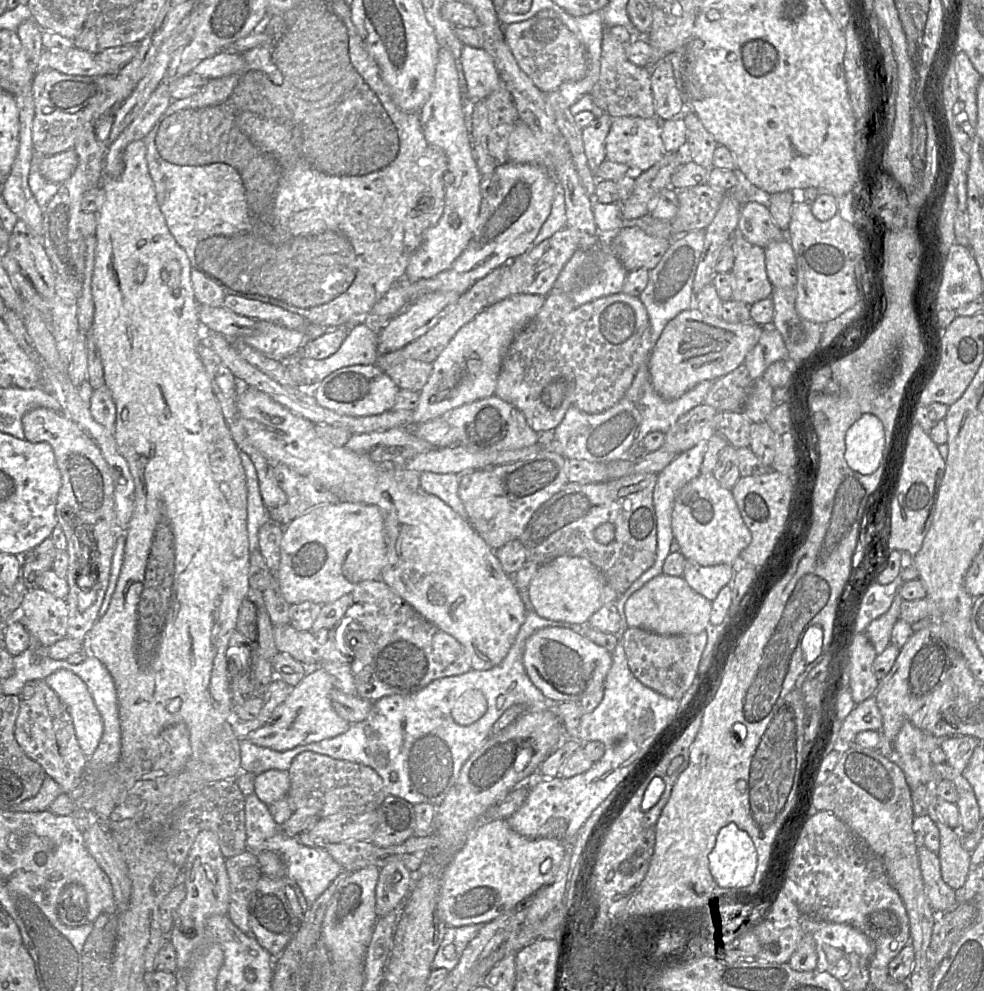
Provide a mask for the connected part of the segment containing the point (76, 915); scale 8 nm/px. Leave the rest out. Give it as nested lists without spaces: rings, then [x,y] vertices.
[[[76,882],[65,885],[59,895],[58,917],[69,927],[78,927],[88,922],[88,899],[85,888]]]

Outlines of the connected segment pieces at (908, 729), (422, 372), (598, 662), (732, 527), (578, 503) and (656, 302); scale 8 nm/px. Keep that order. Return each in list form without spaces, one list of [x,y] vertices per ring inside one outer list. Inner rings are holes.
[[[906,723],[894,740],[894,760],[903,771],[910,790],[936,779],[930,754],[940,747],[945,737],[925,733]]]
[[[407,359],[387,369],[384,373],[388,375],[401,390],[420,392],[427,382],[432,369],[432,363]]]
[[[546,627],[526,641],[523,665],[532,683],[541,693],[557,703],[578,702],[587,690],[598,689],[612,665],[611,653],[584,635],[564,627]]]
[[[700,474],[677,492],[671,528],[680,553],[687,561],[693,561],[700,566],[732,565],[752,538],[731,489],[723,488],[713,474]]]
[[[634,474],[598,484],[567,483],[537,509],[518,538],[525,549],[527,561],[541,566],[561,556],[584,558],[601,571],[607,583],[620,597],[656,560],[657,522],[653,491],[657,475]],[[606,522],[614,525],[615,537],[609,544],[603,545],[595,540],[594,531]]]
[[[693,230],[675,238],[656,267],[649,270],[647,286],[639,298],[649,316],[653,347],[666,324],[680,312],[694,306],[693,281],[704,245],[704,236],[705,230]]]

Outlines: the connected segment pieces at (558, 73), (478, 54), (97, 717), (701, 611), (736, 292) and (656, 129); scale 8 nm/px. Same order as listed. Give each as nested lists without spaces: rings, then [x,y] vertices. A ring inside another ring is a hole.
[[[553,9],[541,10],[526,21],[505,26],[504,35],[521,70],[544,93],[559,89],[564,82],[579,81],[587,74],[584,45]]]
[[[463,46],[461,61],[467,81],[467,97],[473,103],[486,98],[503,84],[493,59],[483,48]]]
[[[59,669],[45,679],[70,714],[79,747],[88,758],[103,734],[103,721],[87,685],[73,672]]]
[[[660,574],[634,592],[624,607],[626,623],[660,635],[691,635],[705,631],[710,623],[712,602],[695,592],[682,576]]]
[[[737,232],[729,243],[735,256],[732,299],[751,306],[771,297],[774,287],[767,276],[764,248],[751,244]]]
[[[656,116],[612,118],[611,128],[605,139],[606,160],[625,164],[631,168],[632,172],[642,172],[660,161],[665,153],[661,139],[661,121]]]

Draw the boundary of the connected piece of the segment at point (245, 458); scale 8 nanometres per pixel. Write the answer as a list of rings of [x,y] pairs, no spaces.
[[[239,449],[239,457],[245,472],[247,486],[247,533],[250,553],[259,550],[258,534],[261,526],[271,520],[268,509],[263,504],[257,473],[250,457]]]

